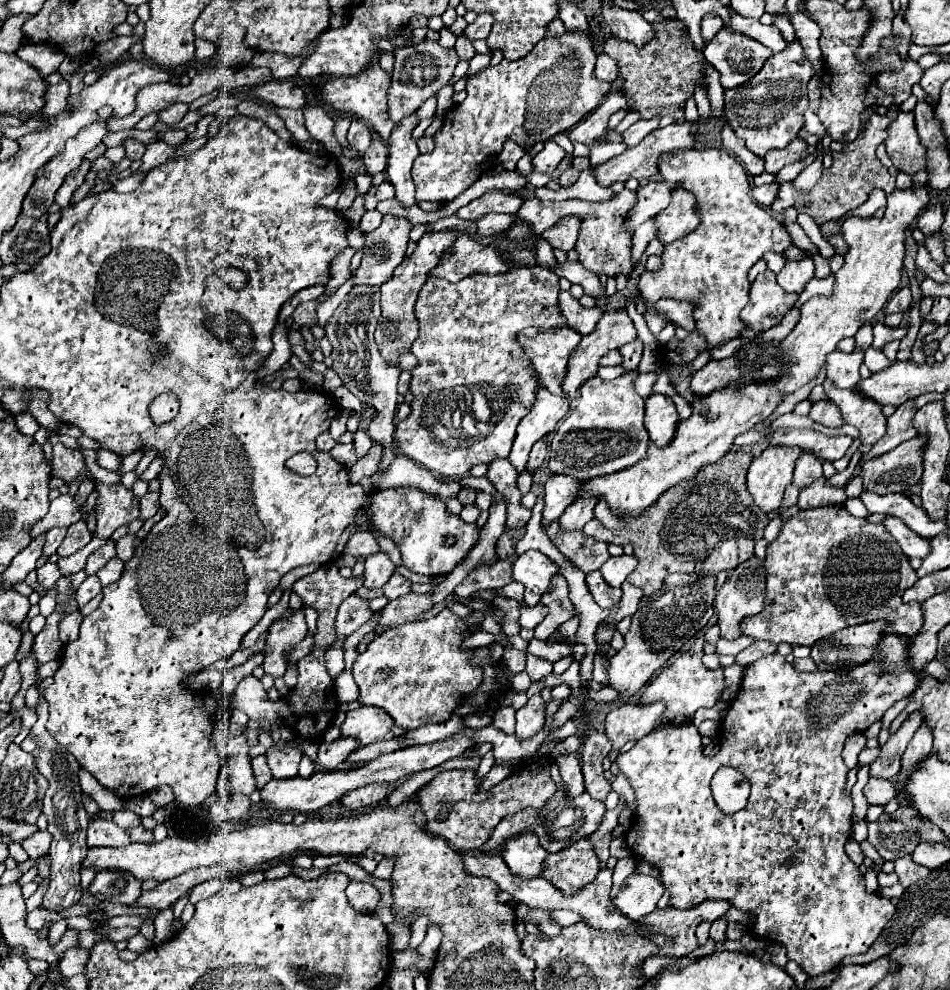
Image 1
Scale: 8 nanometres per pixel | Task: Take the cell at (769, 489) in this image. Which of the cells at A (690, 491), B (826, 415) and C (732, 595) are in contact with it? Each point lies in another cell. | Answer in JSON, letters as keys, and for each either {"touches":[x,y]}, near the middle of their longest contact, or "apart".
{"A":{"touches":[746,484]},"B":"apart","C":"apart"}

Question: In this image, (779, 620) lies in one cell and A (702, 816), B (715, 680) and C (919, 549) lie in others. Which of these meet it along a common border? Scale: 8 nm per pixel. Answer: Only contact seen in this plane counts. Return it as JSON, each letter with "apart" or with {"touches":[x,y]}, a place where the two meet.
{"A":{"touches":[898,634]},"B":"apart","C":{"touches":[895,540]}}

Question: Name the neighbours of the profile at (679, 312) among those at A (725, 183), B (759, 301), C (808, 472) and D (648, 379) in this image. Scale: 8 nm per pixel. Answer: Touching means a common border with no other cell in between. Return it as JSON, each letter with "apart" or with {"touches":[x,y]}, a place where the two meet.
{"A":{"touches":[681,299]},"B":"apart","C":"apart","D":"apart"}

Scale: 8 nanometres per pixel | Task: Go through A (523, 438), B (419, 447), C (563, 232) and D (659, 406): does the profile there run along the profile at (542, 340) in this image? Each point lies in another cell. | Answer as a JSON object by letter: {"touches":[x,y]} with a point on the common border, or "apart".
{"A":{"touches":[552,392]},"B":{"touches":[525,352]},"C":"apart","D":"apart"}

